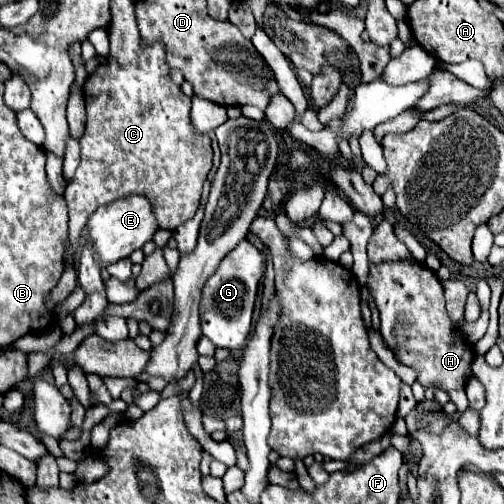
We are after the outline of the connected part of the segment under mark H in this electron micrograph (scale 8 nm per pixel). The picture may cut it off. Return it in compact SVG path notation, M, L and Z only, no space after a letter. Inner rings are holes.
M410 259L384 261L370 265L368 285L380 311L380 333L396 359L402 365L412 367L418 373L418 383L428 389L442 389L450 395L462 415L468 407L466 383L472 375L472 363L476 357L474 347L468 343L464 333L456 327L446 311L444 287L436 273L422 263Z

